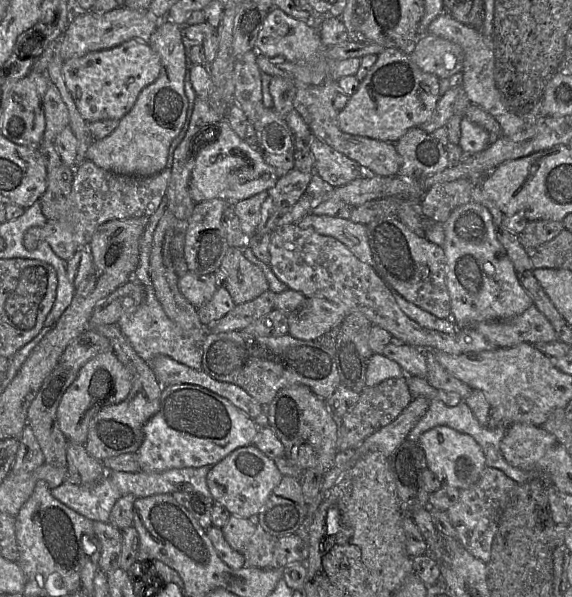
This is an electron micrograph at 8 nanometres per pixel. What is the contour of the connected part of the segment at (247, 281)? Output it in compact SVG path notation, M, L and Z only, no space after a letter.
M229 247L223 258L220 269L226 273L226 289L236 305L252 301L269 290L269 284L263 271L258 266L251 263L240 248Z

